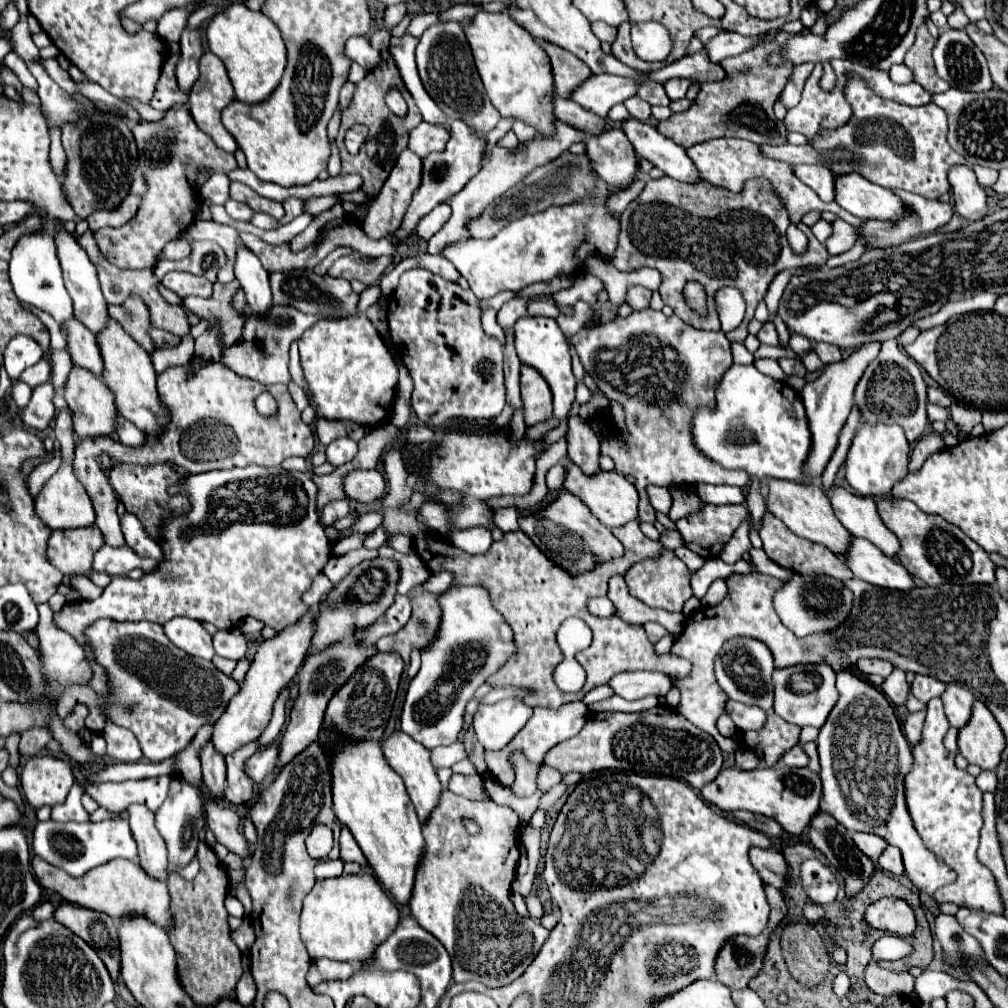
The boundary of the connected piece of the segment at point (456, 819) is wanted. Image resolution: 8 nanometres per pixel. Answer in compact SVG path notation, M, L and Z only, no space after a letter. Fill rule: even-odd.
M446 792L440 798L438 808L432 812L430 820L422 826L422 834L426 840L426 856L422 858L422 864L416 874L414 892L410 898L410 910L412 916L418 920L418 924L434 934L442 942L442 946L448 950L452 958L454 968L454 982L482 982L488 988L500 988L510 982L514 982L534 960L534 956L540 952L542 944L548 938L548 930L536 922L532 926L532 920L524 920L516 914L512 902L510 902L510 884L516 874L516 864L520 858L520 838L514 836L518 828L518 814L512 808L498 806L492 800L482 802L470 802L464 798L456 798L454 794ZM462 820L474 820L480 828L478 836L472 836L466 832Z

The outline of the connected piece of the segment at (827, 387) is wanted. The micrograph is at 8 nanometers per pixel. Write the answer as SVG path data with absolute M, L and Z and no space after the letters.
M878 342L866 344L866 346L858 348L856 352L852 352L846 360L828 364L820 378L816 378L814 382L806 382L806 386L800 390L800 398L806 408L806 418L810 422L810 434L812 434L810 458L806 458L806 474L810 474L810 478L802 478L802 484L810 484L822 476L828 460L832 458L832 454L838 446L840 430L850 414L850 408L854 402L854 388L856 388L858 380L862 378L866 366L878 356L878 352L880 352Z

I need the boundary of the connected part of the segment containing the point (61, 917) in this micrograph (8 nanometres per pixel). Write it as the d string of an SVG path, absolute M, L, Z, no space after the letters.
M62 902L56 908L54 918L96 950L96 954L106 964L114 984L118 984L120 976L118 922L102 912L94 912L90 908L82 908L70 902Z

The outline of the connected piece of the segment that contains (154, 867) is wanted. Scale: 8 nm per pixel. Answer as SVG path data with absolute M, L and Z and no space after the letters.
M132 804L128 806L128 814L130 830L138 846L138 864L150 878L166 882L170 866L166 858L166 844L154 826L154 812L142 804Z

